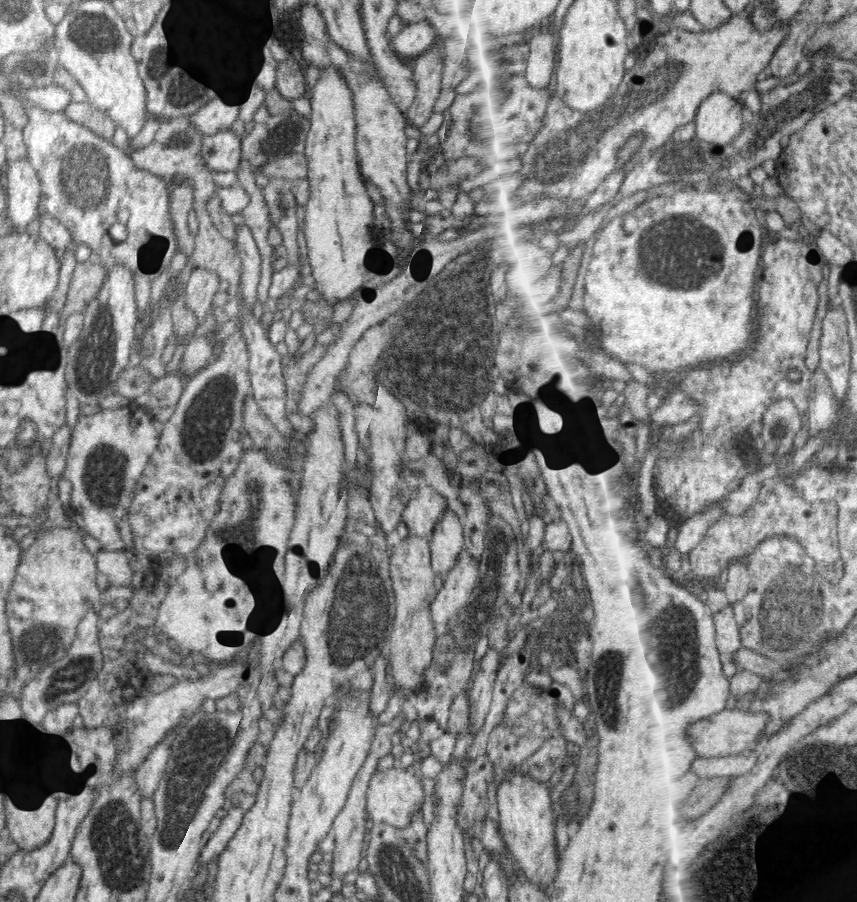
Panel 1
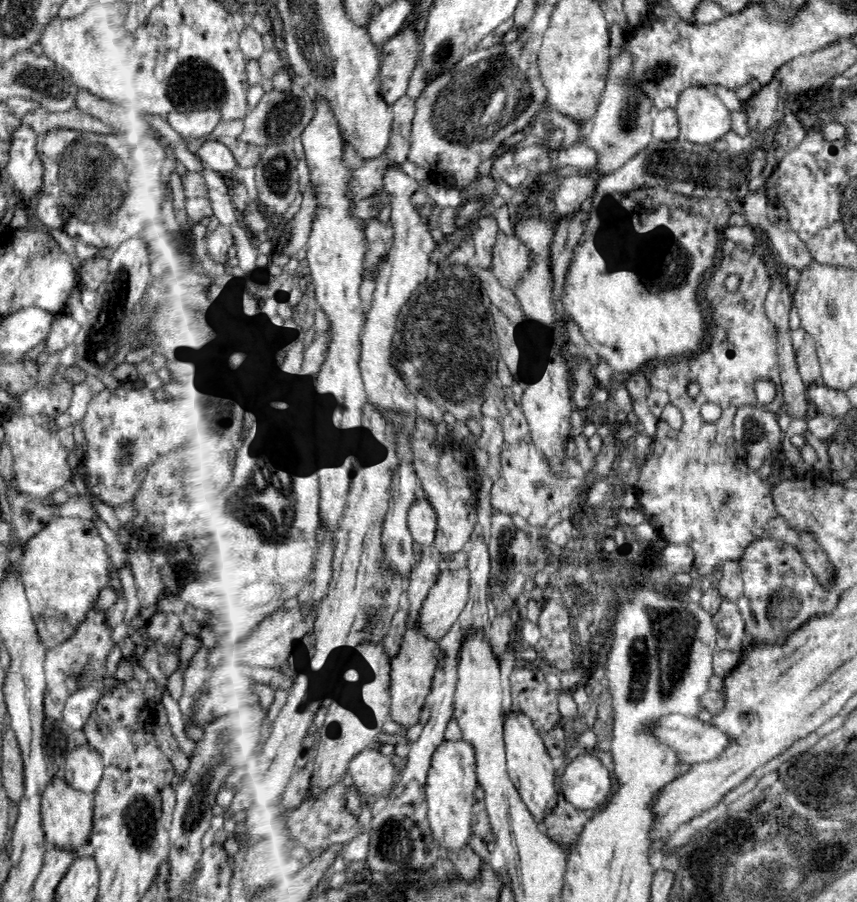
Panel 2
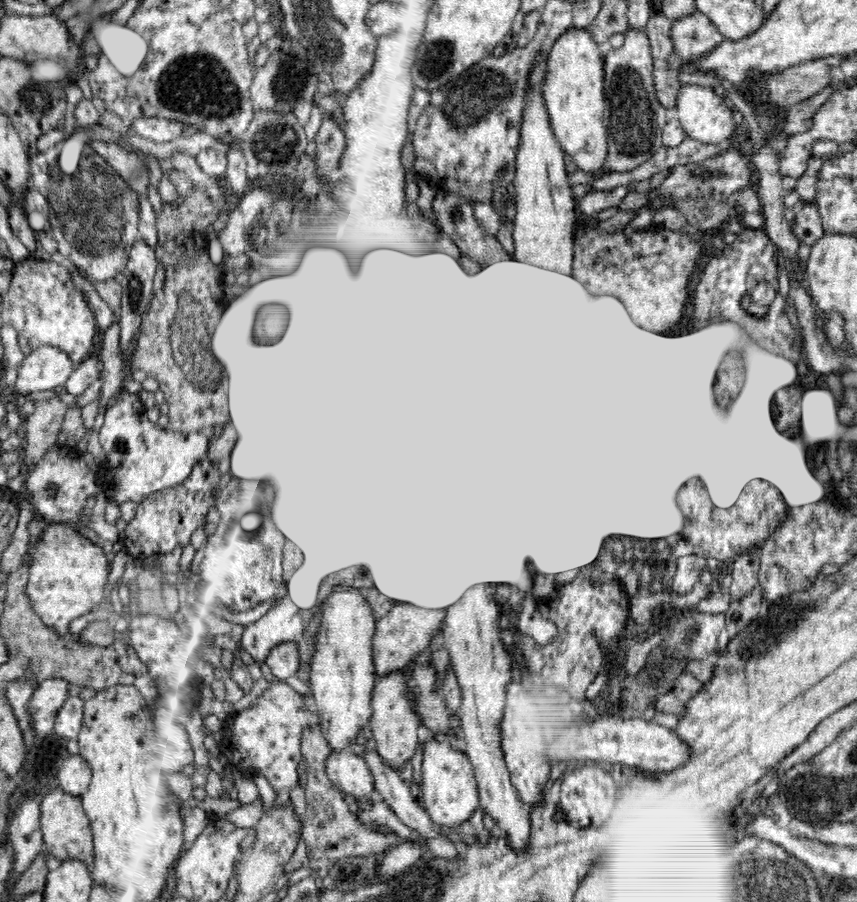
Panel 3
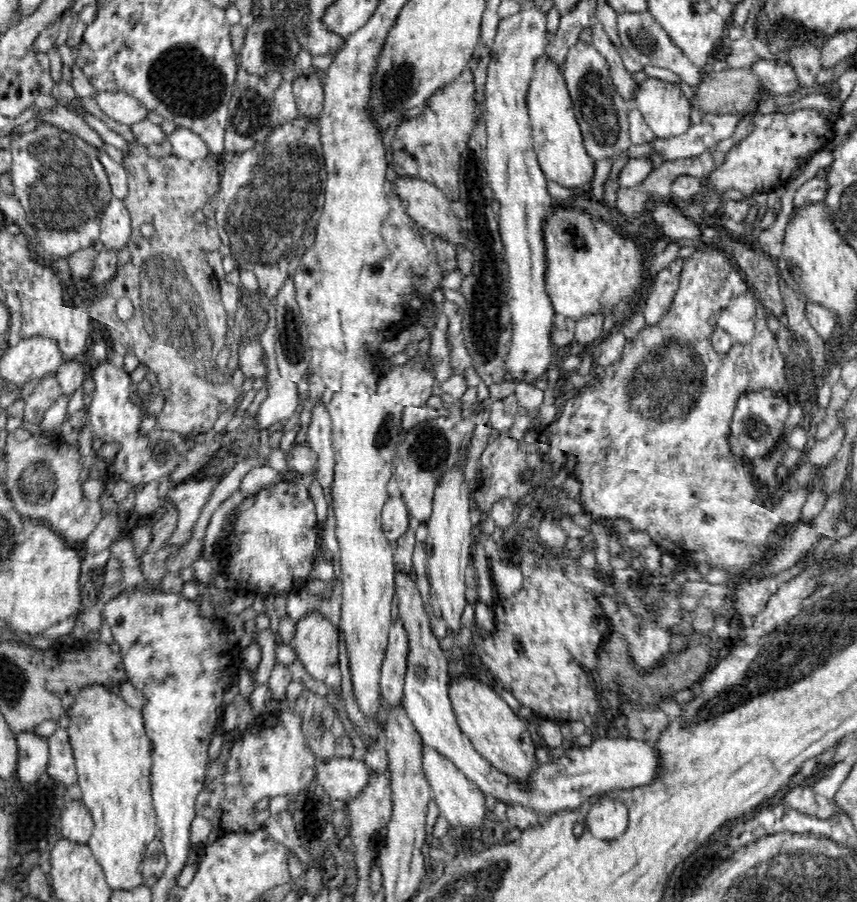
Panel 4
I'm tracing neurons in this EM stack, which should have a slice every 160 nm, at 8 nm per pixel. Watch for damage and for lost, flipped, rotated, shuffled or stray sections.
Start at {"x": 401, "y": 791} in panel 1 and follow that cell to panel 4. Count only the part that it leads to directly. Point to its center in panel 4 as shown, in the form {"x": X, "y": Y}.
{"x": 347, "y": 780}

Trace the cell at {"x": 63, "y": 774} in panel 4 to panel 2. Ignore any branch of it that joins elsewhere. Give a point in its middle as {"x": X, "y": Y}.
{"x": 81, "y": 705}

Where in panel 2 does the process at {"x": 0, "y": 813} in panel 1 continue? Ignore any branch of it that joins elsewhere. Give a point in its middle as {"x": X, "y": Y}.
{"x": 13, "y": 765}

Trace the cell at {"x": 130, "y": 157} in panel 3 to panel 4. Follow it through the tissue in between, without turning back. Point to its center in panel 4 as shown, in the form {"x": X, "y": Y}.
{"x": 68, "y": 121}

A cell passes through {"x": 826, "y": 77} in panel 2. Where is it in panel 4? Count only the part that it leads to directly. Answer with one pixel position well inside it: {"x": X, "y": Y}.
{"x": 735, "y": 91}

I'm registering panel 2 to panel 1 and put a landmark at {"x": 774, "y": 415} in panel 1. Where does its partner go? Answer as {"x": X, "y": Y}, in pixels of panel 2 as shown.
{"x": 747, "y": 428}

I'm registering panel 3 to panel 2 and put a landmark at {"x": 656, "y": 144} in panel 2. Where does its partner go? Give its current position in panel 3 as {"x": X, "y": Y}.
{"x": 660, "y": 159}

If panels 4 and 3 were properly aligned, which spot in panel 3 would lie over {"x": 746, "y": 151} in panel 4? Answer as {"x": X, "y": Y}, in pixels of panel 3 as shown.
{"x": 781, "y": 143}

